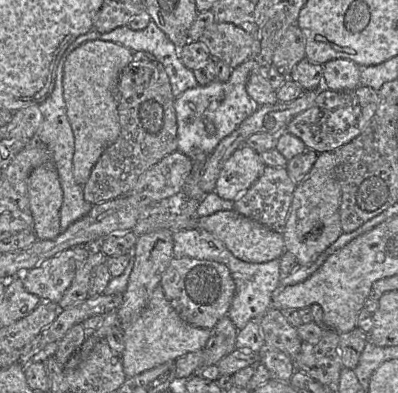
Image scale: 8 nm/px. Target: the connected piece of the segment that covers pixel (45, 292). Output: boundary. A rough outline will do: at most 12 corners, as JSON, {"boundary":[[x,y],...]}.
{"boundary":[[79,245],[20,276],[42,301],[59,303],[91,250]]}

